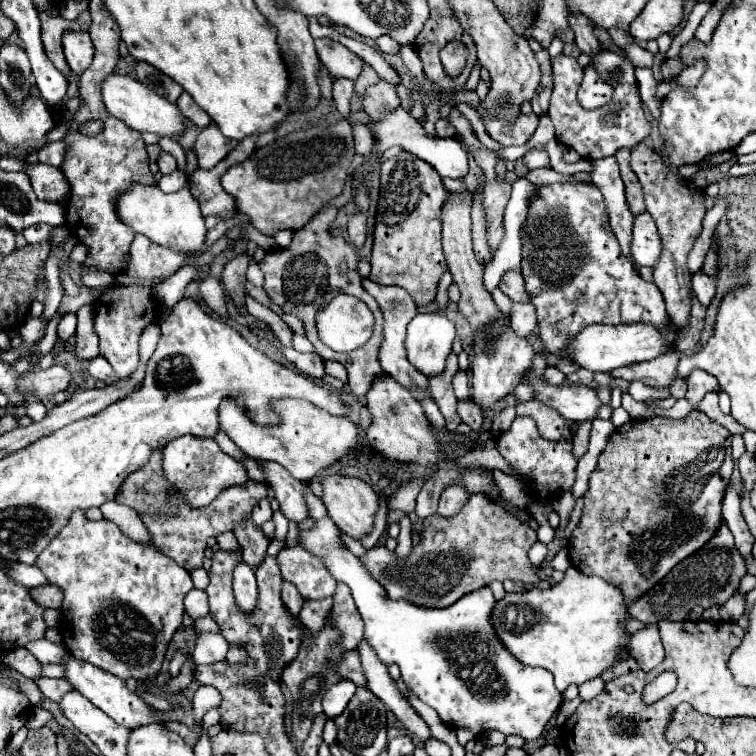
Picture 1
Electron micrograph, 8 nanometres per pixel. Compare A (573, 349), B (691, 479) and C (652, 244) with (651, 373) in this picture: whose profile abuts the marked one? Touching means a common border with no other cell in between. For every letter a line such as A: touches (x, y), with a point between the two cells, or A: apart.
A: touches (641, 361)
B: apart
C: apart

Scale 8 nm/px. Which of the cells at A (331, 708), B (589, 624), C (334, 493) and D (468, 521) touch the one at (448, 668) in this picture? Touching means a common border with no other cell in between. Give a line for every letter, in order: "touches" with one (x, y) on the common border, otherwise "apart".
A: apart
B: touches (515, 657)
C: touches (333, 521)
D: touches (409, 601)

